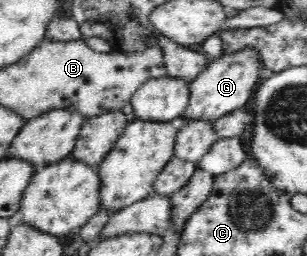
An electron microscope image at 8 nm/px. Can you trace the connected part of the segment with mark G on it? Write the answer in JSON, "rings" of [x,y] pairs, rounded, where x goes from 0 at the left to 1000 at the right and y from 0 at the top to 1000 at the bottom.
{"rings":[[[821,188],[762,211],[723,211],[710,227],[678,227],[664,277],[616,324],[616,398],[577,484],[651,465],[700,477],[765,426],[818,402],[827,352],[850,316],[847,273],[860,266],[844,227],[840,203]]]}

